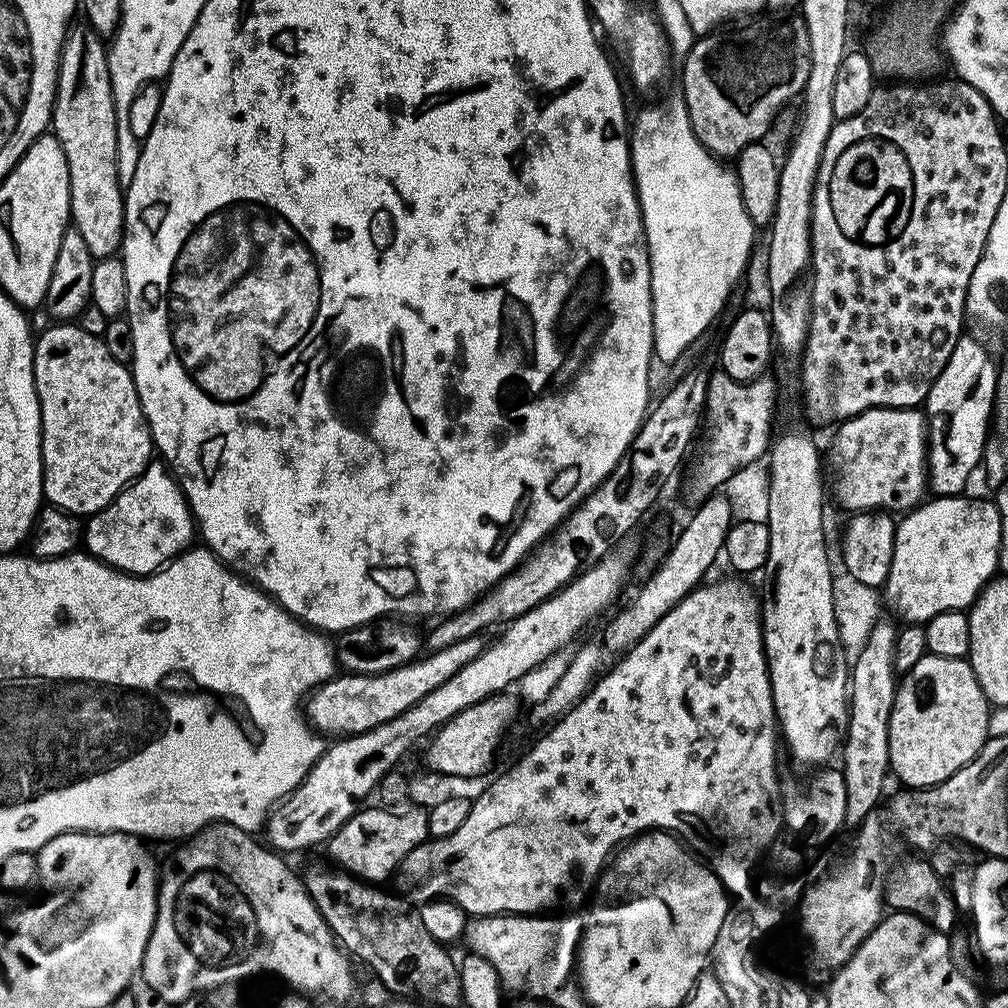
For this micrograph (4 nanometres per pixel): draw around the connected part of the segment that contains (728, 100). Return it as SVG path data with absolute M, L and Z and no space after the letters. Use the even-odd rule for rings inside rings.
M799 15L785 16L788 16L785 20L756 18L751 21L753 24L736 28L733 32L713 30L707 36L699 37L688 55L683 57L682 95L688 107L690 126L698 142L702 142L702 146L706 146L706 150L717 158L734 158L746 146L761 143L764 135L771 130L776 115L804 91L810 78L810 34Z

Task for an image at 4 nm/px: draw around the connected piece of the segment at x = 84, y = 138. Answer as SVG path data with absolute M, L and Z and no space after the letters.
M76 22L69 27L67 36L64 37L64 48L60 51L60 69L56 79L56 101L52 104L51 131L58 138L62 150L66 154L68 163L67 171L70 174L70 224L79 234L82 234L83 241L92 255L93 261L105 260L108 256L117 255L121 251L124 242L124 192L122 185L118 182L118 166L116 165L116 155L118 154L118 134L116 133L116 119L114 118L114 98L110 90L110 70L108 69L108 49L105 41L96 35L94 29Z

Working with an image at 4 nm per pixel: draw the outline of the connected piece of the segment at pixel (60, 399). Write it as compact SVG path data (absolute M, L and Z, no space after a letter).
M56 322L52 325L54 325L53 328L46 329L41 336L39 333L34 340L34 382L40 403L40 445L44 459L44 500L51 507L60 508L63 512L71 512L80 518L87 518L93 512L102 511L122 489L128 487L148 467L154 456L154 445L148 429L148 420L144 416L140 399L136 393L136 384L132 380L131 371L112 357L110 350L106 350L101 337L87 333L80 327L79 323Z

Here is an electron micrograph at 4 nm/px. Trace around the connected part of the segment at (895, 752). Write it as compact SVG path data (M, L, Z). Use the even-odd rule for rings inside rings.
M925 654L910 671L903 673L896 686L894 710L890 714L890 768L909 789L933 788L950 778L980 753L984 741L989 739L988 714L990 705L978 686L967 659L938 658Z

